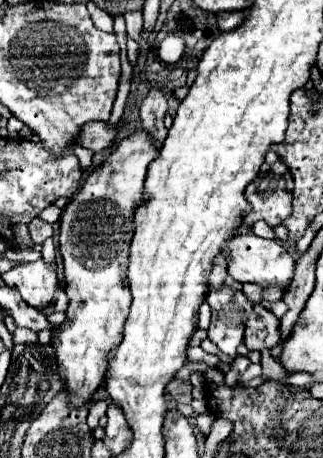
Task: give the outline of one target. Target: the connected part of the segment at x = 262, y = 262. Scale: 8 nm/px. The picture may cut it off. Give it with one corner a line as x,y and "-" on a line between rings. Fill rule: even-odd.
241,234
241,236
233,236
223,250
229,252
227,266
229,266
229,276
233,280
241,284
251,282
263,288
267,286
283,286
285,290
289,288
295,274
295,260
279,242
259,238
255,234

